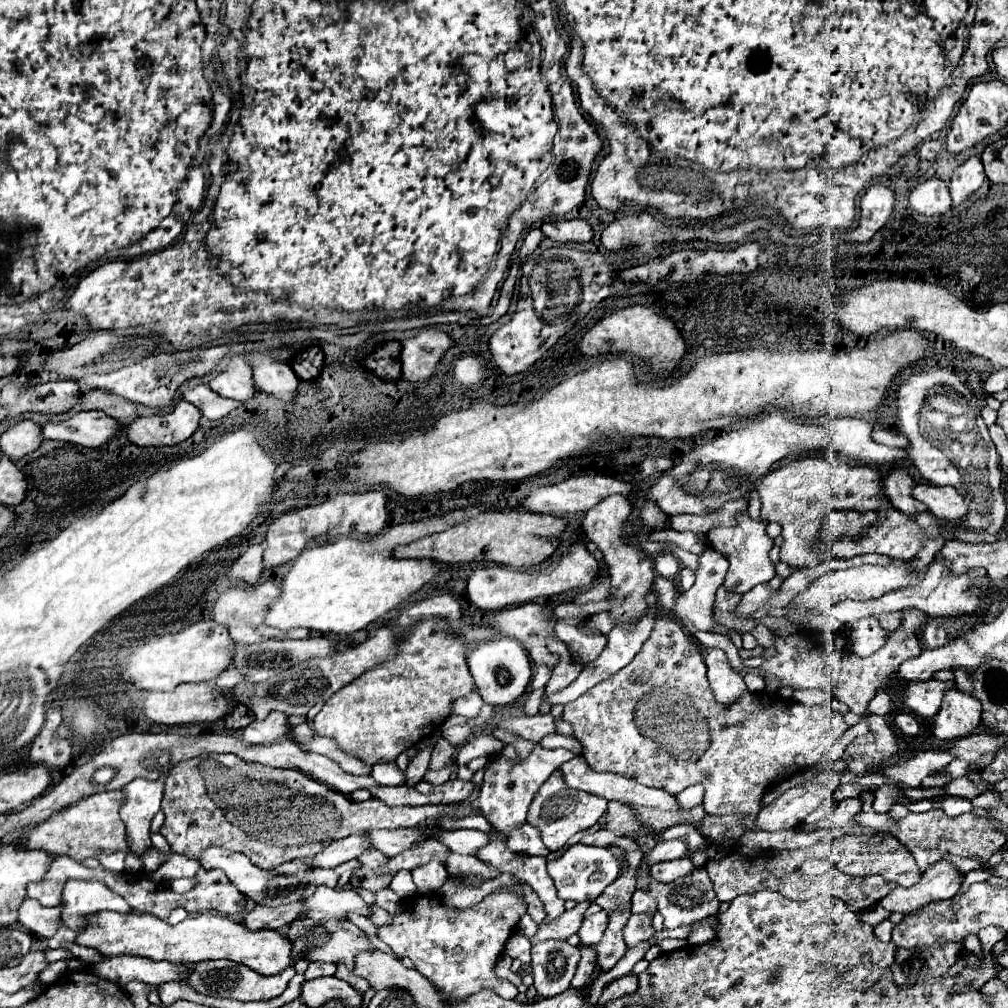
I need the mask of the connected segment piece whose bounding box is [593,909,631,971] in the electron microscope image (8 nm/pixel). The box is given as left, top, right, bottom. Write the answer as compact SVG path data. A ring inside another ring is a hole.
M609 911L609 923L603 933L603 939L593 945L597 953L597 963L603 971L609 971L627 951L627 945L623 941L623 927L627 925L631 911Z

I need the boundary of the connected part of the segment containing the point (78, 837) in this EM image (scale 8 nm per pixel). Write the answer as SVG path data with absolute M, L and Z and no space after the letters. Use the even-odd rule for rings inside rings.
M121 791L97 793L97 795L77 801L73 805L67 805L59 813L53 813L47 821L21 827L19 835L25 841L23 849L43 849L51 855L69 855L77 862L83 862L88 857L97 857L107 871L121 873L125 853L127 853L125 823L119 819L121 801L123 801ZM111 837L113 837L115 849L113 849Z

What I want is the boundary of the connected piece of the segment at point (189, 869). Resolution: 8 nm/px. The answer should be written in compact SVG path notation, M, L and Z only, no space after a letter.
M172 854L167 862L152 874L153 881L157 883L170 882L174 879L194 877L200 865L197 860L186 856Z

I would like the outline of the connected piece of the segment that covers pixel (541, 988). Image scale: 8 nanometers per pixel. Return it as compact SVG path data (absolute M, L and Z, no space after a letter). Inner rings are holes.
M541 941L531 949L535 989L541 997L553 997L569 989L579 963L579 949L567 941Z

